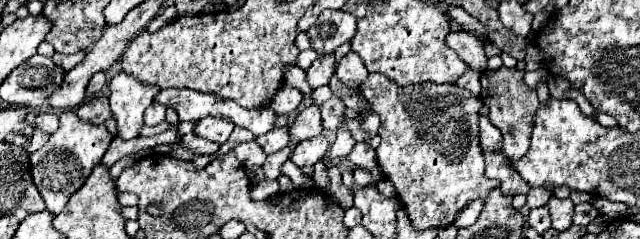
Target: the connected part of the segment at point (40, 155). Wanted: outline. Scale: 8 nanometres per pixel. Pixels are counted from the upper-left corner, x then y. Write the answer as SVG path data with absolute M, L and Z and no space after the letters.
M64 110L60 114L60 128L56 134L50 136L50 140L32 154L32 178L36 182L38 192L42 194L46 202L46 210L52 214L60 214L62 208L68 202L68 196L72 196L84 180L90 176L92 168L100 164L104 152L108 150L112 136L106 130L104 124L90 124L82 122L72 110Z

